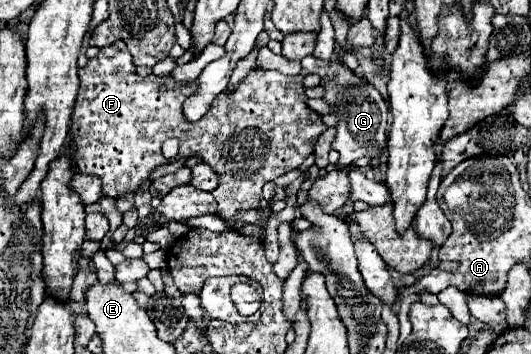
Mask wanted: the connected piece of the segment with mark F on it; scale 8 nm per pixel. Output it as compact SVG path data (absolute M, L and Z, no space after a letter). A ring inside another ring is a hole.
M113 46L103 48L85 68L79 70L81 88L75 102L73 124L71 124L71 146L75 148L71 154L71 164L79 174L99 176L103 182L103 196L119 198L127 192L135 192L143 182L149 180L151 172L157 166L167 164L161 154L161 144L167 138L177 138L179 152L176 159L201 156L205 164L209 164L219 174L219 186L211 192L219 204L219 214L225 220L231 220L239 210L259 208L261 188L265 182L275 180L277 176L295 170L303 164L303 160L313 152L313 146L319 134L325 132L325 124L317 112L307 106L303 76L285 76L275 70L253 70L239 84L233 94L219 94L215 98L207 116L199 122L187 122L181 112L181 104L195 92L197 82L189 86L179 86L171 76L147 76L141 78L135 74L135 66L131 62L131 54L127 50L115 50ZM159 86L167 86L167 92L159 92Z

